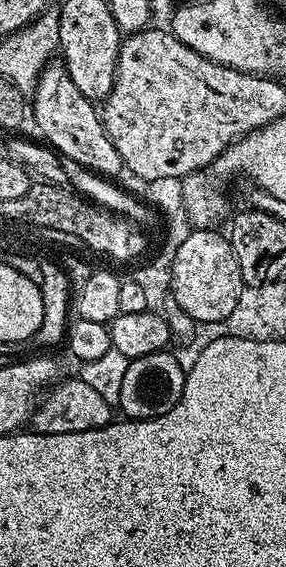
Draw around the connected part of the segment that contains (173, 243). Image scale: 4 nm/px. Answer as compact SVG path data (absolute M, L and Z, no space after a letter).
M122 165L120 171L114 177L123 189L132 192L151 208L156 207L160 209L167 220L166 243L163 245L158 257L153 261L152 265L146 265L137 272L133 272L132 275L137 284L140 285L140 289L144 290L144 293L147 295L147 310L160 313L163 309L164 299L169 295L171 263L175 260L176 252L180 249L180 246L183 245L185 238L189 237L194 230L191 223L188 221L187 209L184 207L182 180L172 177L148 179L146 177L137 176L136 173L132 172L124 165Z

